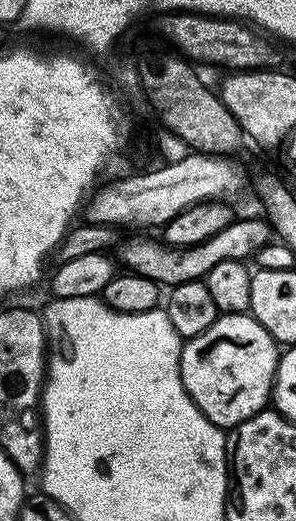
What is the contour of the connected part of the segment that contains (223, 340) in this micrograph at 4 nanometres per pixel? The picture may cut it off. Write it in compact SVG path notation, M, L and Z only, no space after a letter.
M250 312L224 313L203 335L183 341L179 370L195 406L213 424L231 431L268 408L280 356L280 346Z

